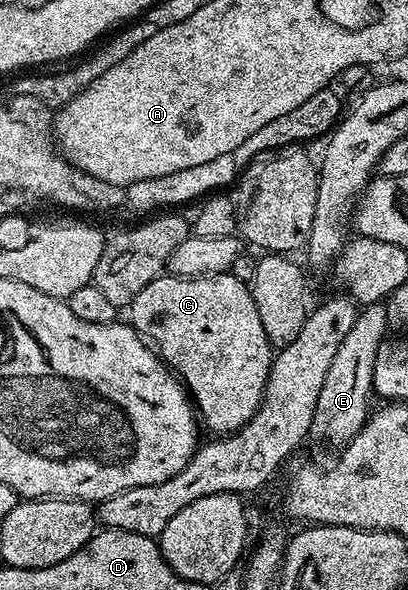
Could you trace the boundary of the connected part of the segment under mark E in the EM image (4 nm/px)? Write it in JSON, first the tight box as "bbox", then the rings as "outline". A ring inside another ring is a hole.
{"bbox":[309,304,389,448],"outline":[[[365,304],[358,309],[355,324],[351,326],[351,332],[347,332],[346,339],[339,346],[339,352],[335,352],[335,360],[331,360],[331,369],[323,379],[323,389],[319,391],[319,404],[315,404],[315,416],[309,429],[312,441],[326,442],[329,446],[344,448],[363,429],[365,420],[371,413],[369,398],[374,397],[375,356],[379,352],[379,344],[385,341],[388,330],[389,324],[384,305]]]}

